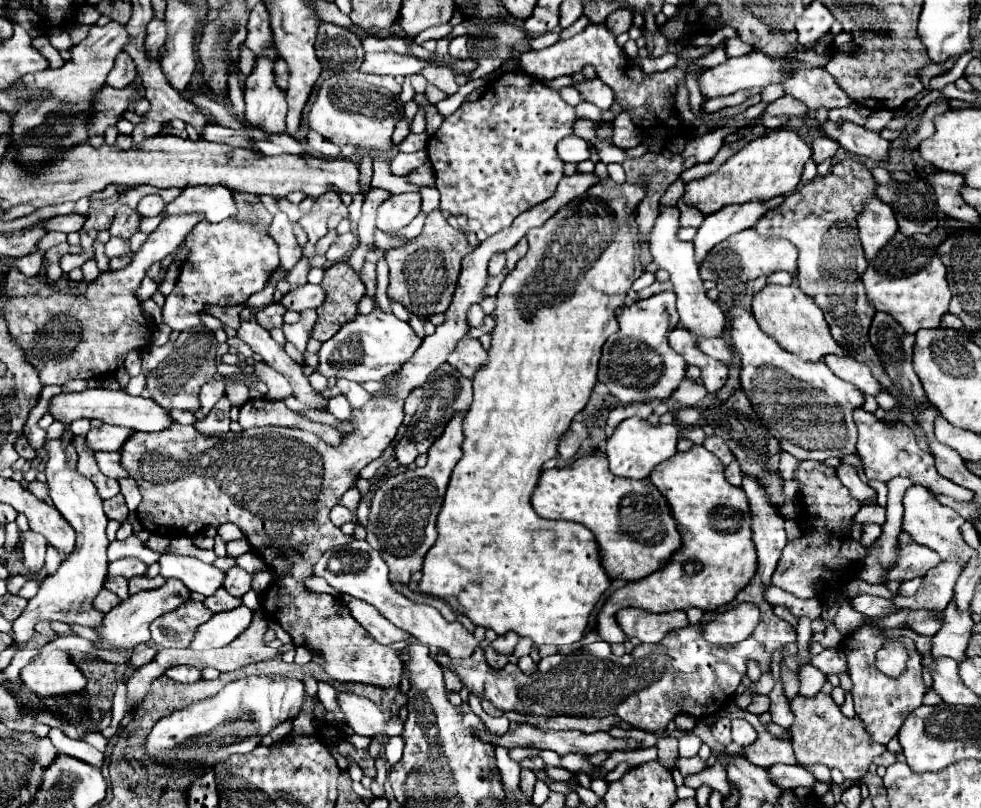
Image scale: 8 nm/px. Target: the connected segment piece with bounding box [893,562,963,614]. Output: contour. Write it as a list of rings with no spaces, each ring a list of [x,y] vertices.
[[[941,562],[933,572],[927,572],[923,578],[923,584],[919,590],[905,598],[905,596],[895,596],[893,602],[899,608],[909,608],[909,610],[927,610],[927,612],[941,612],[953,598],[953,586],[959,578],[963,568],[955,562]]]

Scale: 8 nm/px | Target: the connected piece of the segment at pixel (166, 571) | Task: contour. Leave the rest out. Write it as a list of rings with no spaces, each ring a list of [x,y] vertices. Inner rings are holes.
[[[163,554],[159,564],[161,564],[161,576],[163,578],[177,578],[189,590],[199,592],[203,596],[213,596],[213,592],[217,588],[221,588],[225,582],[223,570],[215,568],[213,564],[205,564],[197,558]]]

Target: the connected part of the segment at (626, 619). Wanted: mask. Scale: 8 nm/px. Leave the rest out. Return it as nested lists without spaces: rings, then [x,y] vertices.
[[[639,608],[619,610],[617,622],[629,638],[637,638],[641,642],[661,642],[667,632],[677,630],[677,628],[685,628],[689,624],[687,614],[681,610],[653,614],[653,612],[639,610]]]

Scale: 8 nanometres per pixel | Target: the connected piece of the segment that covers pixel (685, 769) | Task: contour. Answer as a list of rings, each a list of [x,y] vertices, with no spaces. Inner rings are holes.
[[[699,756],[692,758],[679,757],[676,761],[676,767],[684,777],[687,777],[701,772],[707,765],[701,761]]]

